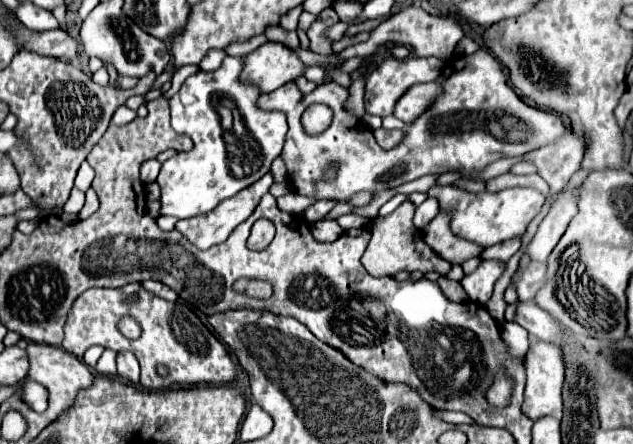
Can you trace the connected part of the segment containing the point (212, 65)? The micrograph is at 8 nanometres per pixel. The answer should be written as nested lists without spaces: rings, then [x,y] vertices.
[[[213,49],[213,51],[209,51],[207,55],[205,55],[205,59],[199,63],[199,67],[203,69],[203,71],[215,71],[215,69],[219,69],[219,65],[221,65],[221,61],[225,59],[225,51],[221,51],[221,49]]]

